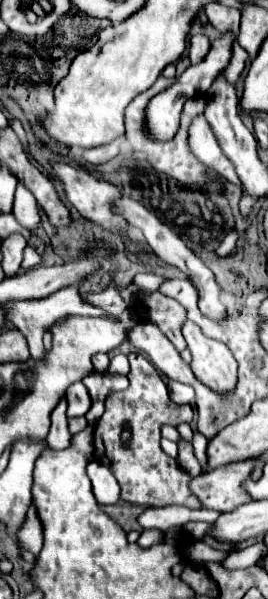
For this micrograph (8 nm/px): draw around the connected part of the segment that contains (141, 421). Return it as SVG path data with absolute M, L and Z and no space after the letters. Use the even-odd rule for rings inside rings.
M130 353L128 356L130 363L130 371L128 379L130 379L130 387L122 393L112 393L106 399L106 411L102 415L102 419L94 425L94 457L100 465L108 467L116 481L122 487L122 501L130 503L130 505L142 505L142 507L166 507L166 505L184 505L190 509L202 509L200 499L190 491L190 481L192 475L188 475L186 471L180 469L178 461L168 457L162 447L160 447L160 429L162 425L172 425L178 427L180 423L190 423L192 421L192 407L190 405L176 405L170 395L168 395L168 387L166 383L160 379L158 369L140 353ZM124 421L128 421L132 425L132 445L128 449L122 447L120 443L120 431Z

